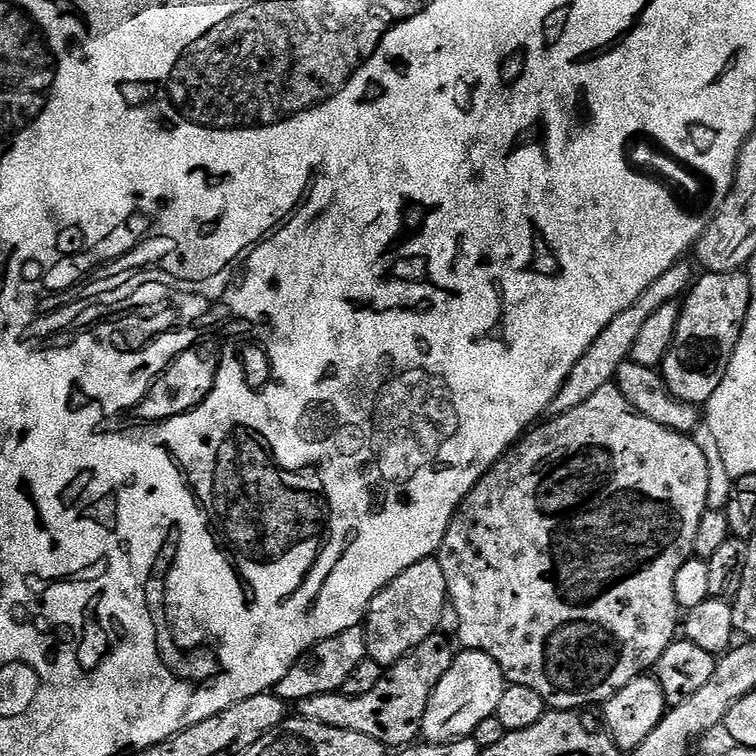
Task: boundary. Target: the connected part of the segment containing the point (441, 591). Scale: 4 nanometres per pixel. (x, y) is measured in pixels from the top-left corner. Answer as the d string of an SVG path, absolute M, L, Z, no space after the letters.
M429 558L420 560L414 566L410 566L394 582L390 582L380 593L368 603L367 613L362 621L362 627L366 634L366 646L368 647L368 659L378 662L385 670L397 664L402 657L409 656L414 649L422 646L426 638L437 635L442 618L442 608L449 602L448 587L446 586L446 574L442 574L442 566L439 559Z

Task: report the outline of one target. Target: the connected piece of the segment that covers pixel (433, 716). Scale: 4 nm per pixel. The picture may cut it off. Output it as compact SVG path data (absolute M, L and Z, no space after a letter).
M461 651L456 660L442 674L442 682L434 690L426 706L420 731L423 739L430 744L449 744L451 740L471 737L472 731L486 718L495 716L498 702L506 687L504 671L485 652Z

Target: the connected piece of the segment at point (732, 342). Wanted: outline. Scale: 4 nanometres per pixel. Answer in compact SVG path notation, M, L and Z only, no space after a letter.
M705 271L703 275L683 297L673 345L660 365L670 392L679 401L697 406L707 405L725 378L740 337L740 327L746 322L750 306L750 277L747 271Z

